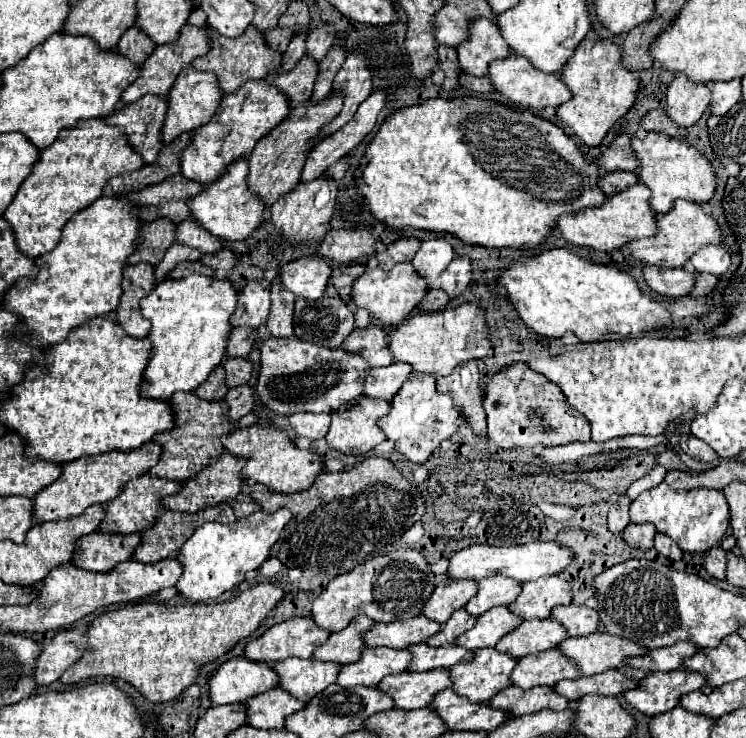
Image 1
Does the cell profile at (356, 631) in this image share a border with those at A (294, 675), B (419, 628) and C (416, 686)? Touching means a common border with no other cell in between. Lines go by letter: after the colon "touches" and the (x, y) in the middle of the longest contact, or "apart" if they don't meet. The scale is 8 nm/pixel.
A: touches (325, 661)
B: touches (365, 632)
C: apart

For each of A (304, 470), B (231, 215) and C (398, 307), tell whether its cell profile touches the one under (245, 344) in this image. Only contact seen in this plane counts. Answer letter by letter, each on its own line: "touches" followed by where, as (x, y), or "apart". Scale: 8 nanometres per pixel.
A: apart
B: apart
C: apart

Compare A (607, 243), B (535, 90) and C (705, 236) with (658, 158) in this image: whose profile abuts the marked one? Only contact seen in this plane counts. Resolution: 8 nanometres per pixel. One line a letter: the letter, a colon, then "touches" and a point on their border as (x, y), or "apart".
A: touches (649, 196)
B: apart
C: touches (678, 199)

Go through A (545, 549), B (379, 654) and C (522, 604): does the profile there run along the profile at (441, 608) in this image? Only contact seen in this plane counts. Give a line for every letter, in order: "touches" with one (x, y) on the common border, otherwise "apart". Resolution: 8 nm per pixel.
A: touches (462, 579)
B: apart
C: apart

